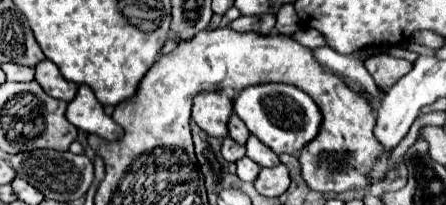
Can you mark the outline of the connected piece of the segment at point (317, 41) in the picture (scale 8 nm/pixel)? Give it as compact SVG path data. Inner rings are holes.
M299 29L297 33L293 33L293 37L295 37L295 41L299 41L301 45L311 47L311 49L317 49L317 47L325 47L327 45L325 43L325 37L319 31L315 31L315 29Z

